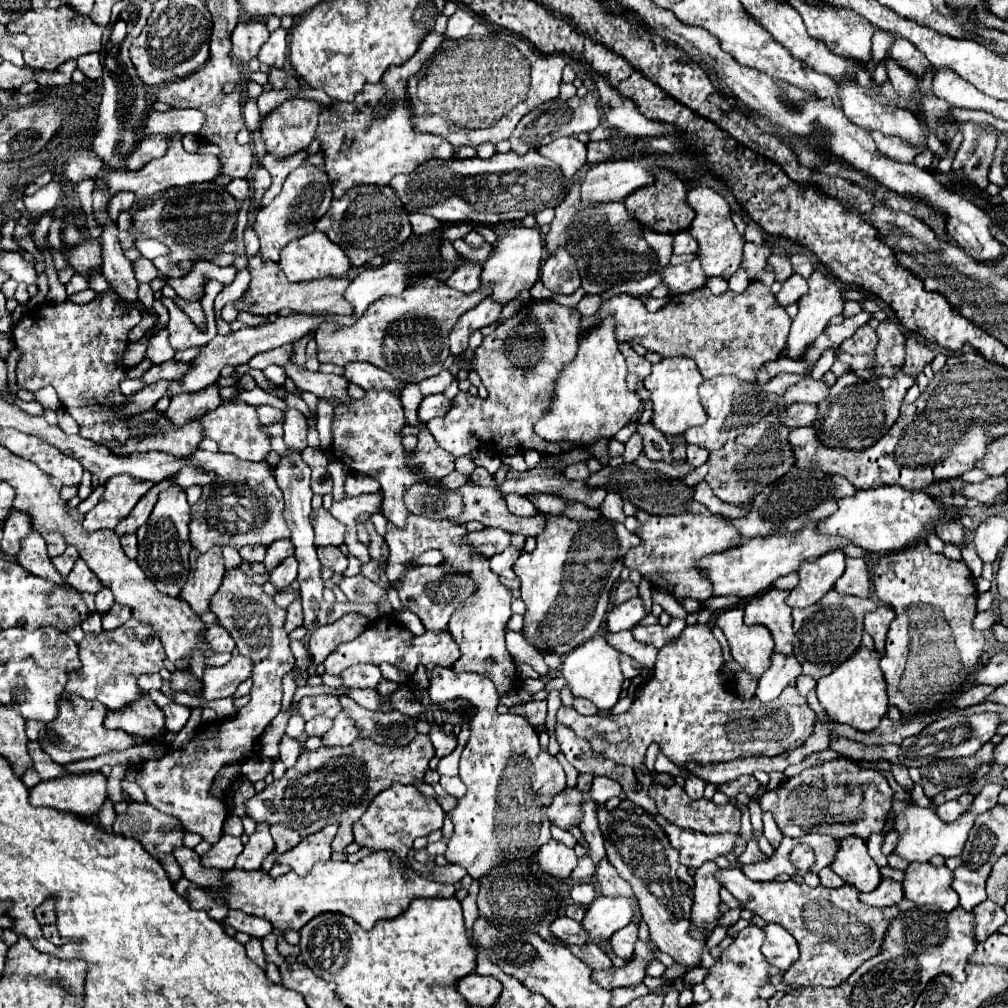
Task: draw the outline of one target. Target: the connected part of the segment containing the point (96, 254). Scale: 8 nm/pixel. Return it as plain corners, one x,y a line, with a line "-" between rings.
96,239
82,241
70,255
70,263
76,273
88,277
88,271
96,265
100,265
100,243

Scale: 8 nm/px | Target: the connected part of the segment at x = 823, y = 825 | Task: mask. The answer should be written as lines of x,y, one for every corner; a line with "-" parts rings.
840,757
830,763
804,769
778,789
766,791
760,797
760,807
764,813
772,813
778,829
786,837
824,833
836,839
856,835
866,841
870,833
884,829
892,809
892,789
882,773
862,769
856,761

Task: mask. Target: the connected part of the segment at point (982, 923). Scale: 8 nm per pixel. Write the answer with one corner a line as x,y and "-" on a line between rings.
990,899
980,903
972,913
976,915
976,941
986,941
1006,921
1004,909

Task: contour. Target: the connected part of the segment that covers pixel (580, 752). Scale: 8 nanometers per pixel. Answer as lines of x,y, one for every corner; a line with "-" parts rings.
562,723
556,725
556,739
562,747
562,753
566,755
566,759
580,771
580,773
590,773
590,775
606,775
610,779
620,781
622,789
634,791
636,785
636,777
634,777
634,769
632,767
620,767
614,761
602,757
600,753
592,751
590,743
580,739
570,727
564,727

